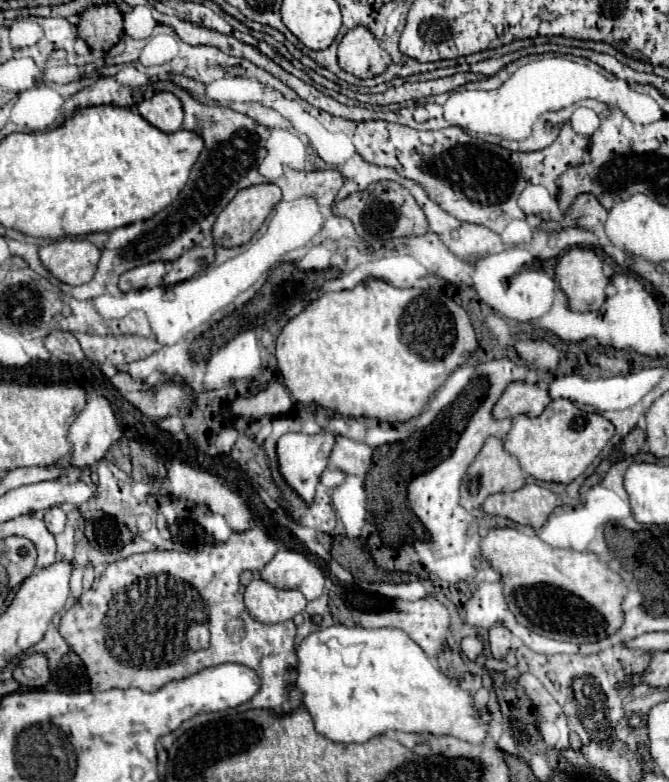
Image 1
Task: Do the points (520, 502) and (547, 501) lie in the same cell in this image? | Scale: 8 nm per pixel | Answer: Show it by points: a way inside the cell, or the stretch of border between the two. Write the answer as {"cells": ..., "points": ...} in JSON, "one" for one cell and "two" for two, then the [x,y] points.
{"cells":"one","points":[[533,500]]}

